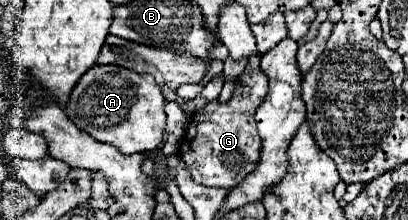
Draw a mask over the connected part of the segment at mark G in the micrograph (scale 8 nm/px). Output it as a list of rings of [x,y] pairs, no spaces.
[[[253,70],[253,74],[243,72],[239,82],[243,82],[243,90],[235,90],[227,102],[221,104],[219,100],[213,100],[203,110],[195,112],[187,134],[181,140],[181,158],[197,184],[231,190],[239,186],[239,182],[255,170],[255,162],[259,162],[261,138],[253,114],[267,94],[267,76],[261,70]]]

